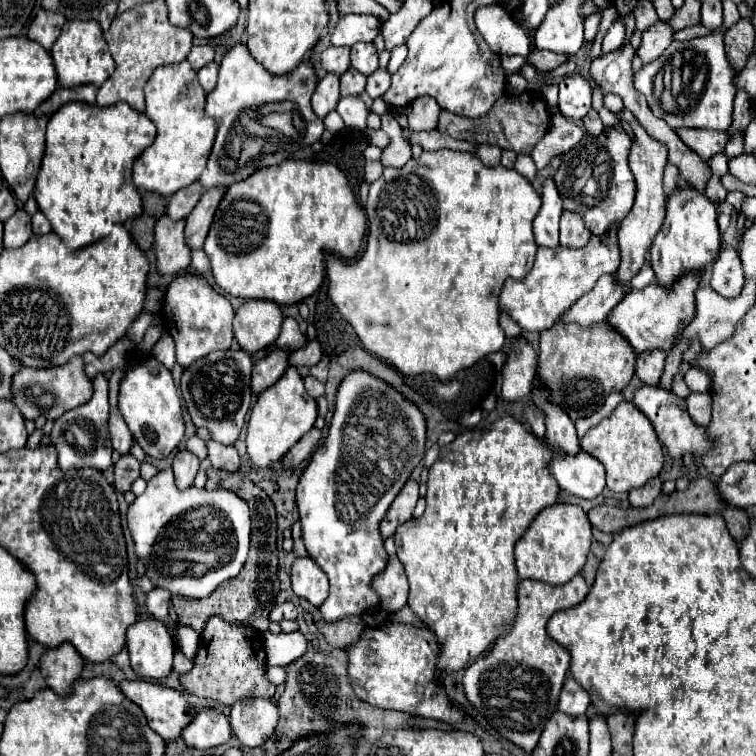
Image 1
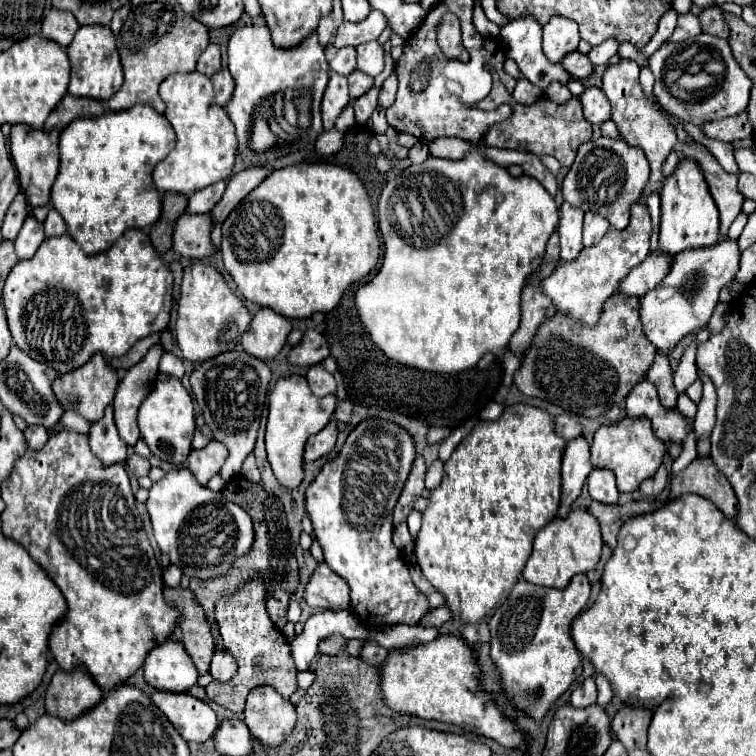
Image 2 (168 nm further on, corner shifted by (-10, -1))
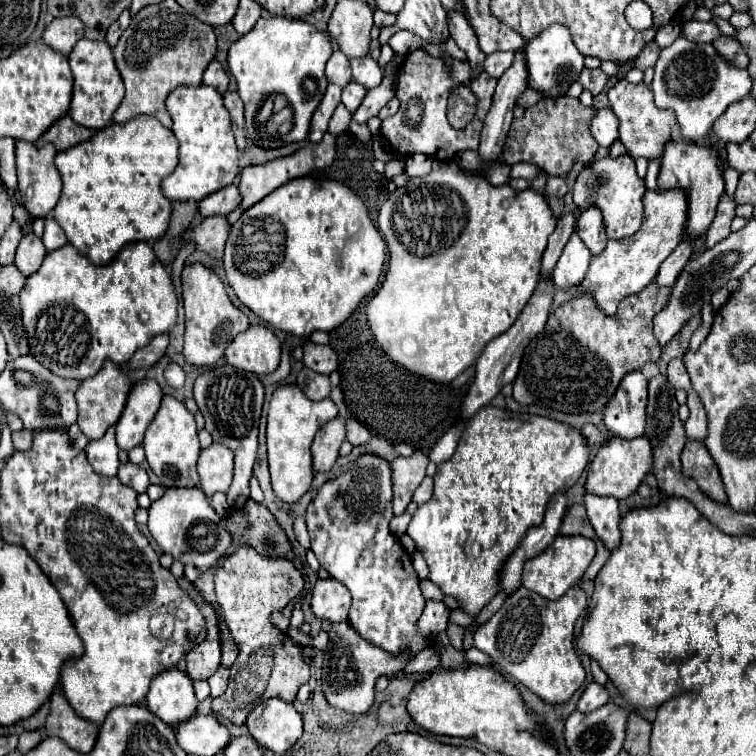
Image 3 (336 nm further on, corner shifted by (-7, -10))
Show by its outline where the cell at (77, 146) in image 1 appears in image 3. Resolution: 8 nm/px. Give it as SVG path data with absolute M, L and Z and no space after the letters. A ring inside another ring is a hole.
M139 115L127 123L113 123L99 129L93 139L71 147L69 151L59 151L55 165L63 179L61 197L53 209L55 221L63 227L69 243L85 255L93 265L105 265L125 243L133 241L153 241L159 239L171 215L171 203L161 195L161 179L165 179L177 165L177 139L171 129L163 127L151 115Z

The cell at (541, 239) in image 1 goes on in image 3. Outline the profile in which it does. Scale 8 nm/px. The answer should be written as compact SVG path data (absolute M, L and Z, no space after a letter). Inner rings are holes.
M575 229L573 235L569 237L569 243L565 245L557 265L555 265L555 271L553 271L555 287L567 291L573 285L577 285L585 277L585 271L589 267L589 259L591 259L591 253L585 247L585 243L581 243L579 233Z

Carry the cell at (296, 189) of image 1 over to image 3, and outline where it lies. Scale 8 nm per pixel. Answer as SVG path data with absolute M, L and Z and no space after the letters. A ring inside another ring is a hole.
M313 177L291 179L289 183L277 187L265 199L261 199L259 203L255 203L247 211L243 211L243 215L231 225L231 231L229 231L229 237L225 243L225 257L223 257L223 269L227 273L227 281L229 281L231 289L235 291L235 295L239 297L239 301L245 307L249 307L255 315L259 315L263 321L267 321L273 329L285 331L285 333L291 333L297 337L309 337L317 329L331 331L337 325L341 325L357 309L359 301L377 287L381 271L383 271L383 263L385 263L385 241L383 241L381 233L377 231L377 227L371 223L361 197L339 181L319 181Z

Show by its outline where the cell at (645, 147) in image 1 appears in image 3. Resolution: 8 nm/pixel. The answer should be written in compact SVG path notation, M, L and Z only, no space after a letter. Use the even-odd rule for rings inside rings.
M617 81L607 91L607 99L609 99L609 107L619 117L619 141L625 145L627 153L633 159L639 159L639 157L645 157L647 161L661 159L665 151L665 143L671 139L671 129L677 123L673 111L657 109L653 103L653 91L643 83L633 85L633 83Z

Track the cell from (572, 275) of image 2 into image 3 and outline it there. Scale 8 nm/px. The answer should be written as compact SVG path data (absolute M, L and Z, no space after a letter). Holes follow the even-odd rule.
M647 191L643 195L643 225L639 231L631 237L609 241L603 253L593 255L585 279L573 287L575 295L591 295L597 309L605 315L615 315L619 301L645 289L653 281L659 265L681 243L685 233L685 217L687 199L683 191Z

